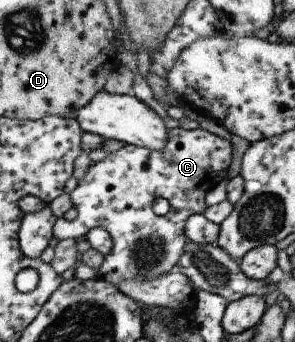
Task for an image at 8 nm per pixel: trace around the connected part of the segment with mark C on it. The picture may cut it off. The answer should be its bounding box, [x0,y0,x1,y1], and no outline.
[52,129,230,286]

